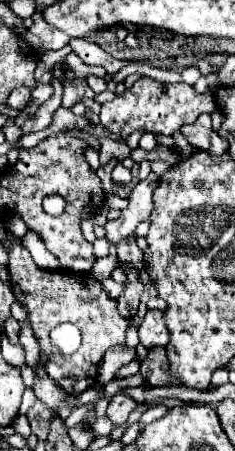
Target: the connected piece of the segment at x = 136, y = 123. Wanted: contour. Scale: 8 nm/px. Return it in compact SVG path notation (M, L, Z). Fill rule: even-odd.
M152 78L138 80L122 96L116 96L112 102L102 104L100 124L106 126L120 138L128 138L134 130L144 130L152 134L174 134L184 124L192 124L202 112L214 112L218 108L216 96L210 92L196 92L190 84L160 84Z

